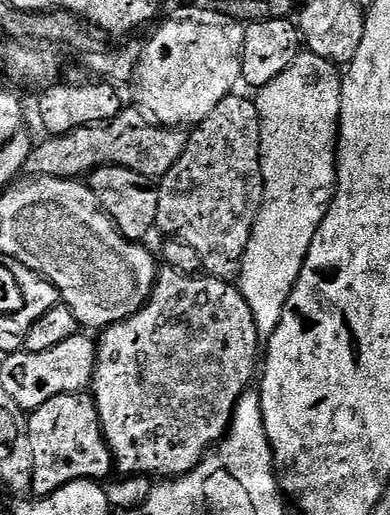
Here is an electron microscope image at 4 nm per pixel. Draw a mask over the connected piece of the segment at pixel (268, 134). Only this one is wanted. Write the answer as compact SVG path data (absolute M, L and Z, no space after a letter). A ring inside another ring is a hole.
M301 53L280 76L274 77L269 84L259 88L257 95L260 96L255 96L254 99L256 108L260 114L260 164L262 165L262 177L264 178L264 200L260 206L258 217L254 221L254 229L250 233L249 252L242 257L238 286L254 313L254 319L258 325L258 333L261 340L264 341L267 341L271 337L274 329L278 329L278 325L282 321L282 313L286 309L286 301L290 301L290 293L302 273L304 261L301 256L310 253L310 245L314 241L314 233L318 233L318 225L322 225L322 221L328 212L328 206L331 205L332 198L336 195L336 165L338 162L338 140L340 138L340 106L342 105L342 75L339 70L336 72L336 67L337 64L331 59L324 59L321 55ZM287 251L300 251L299 254L301 256L299 254L297 256L284 255Z

